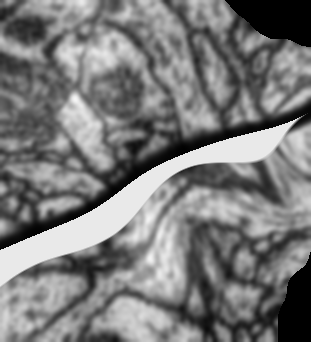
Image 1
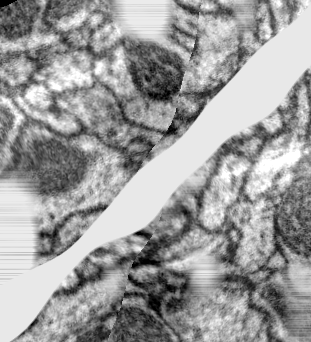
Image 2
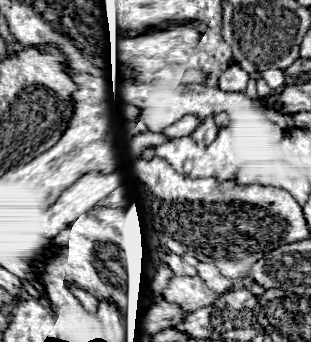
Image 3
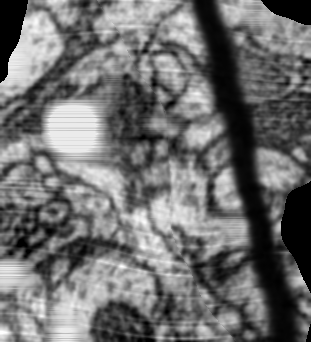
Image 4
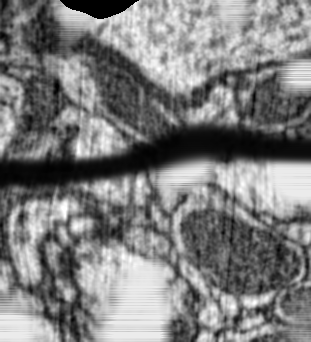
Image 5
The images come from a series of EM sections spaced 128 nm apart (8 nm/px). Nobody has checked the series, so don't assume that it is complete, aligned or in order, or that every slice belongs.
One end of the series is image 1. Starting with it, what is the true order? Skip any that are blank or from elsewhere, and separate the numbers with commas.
1, 4, 2, 3, 5

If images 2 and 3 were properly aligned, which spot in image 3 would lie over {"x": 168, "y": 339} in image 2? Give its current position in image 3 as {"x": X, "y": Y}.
{"x": 228, "y": 22}

